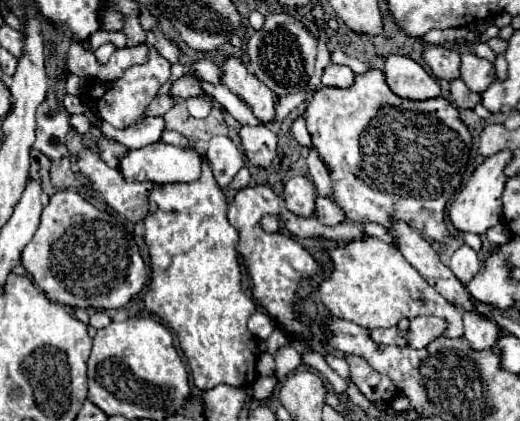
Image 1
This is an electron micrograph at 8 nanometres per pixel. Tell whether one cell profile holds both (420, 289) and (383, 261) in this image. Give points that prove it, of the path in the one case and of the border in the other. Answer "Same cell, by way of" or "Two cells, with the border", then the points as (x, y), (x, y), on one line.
Same cell, by way of (403, 271)

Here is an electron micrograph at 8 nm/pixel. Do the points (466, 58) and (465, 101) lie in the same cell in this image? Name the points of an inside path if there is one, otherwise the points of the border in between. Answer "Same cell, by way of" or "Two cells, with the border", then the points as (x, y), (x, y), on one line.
Two cells, with the border (460, 78), (463, 79), (463, 81), (467, 84), (467, 87), (471, 89), (471, 91), (481, 94)

